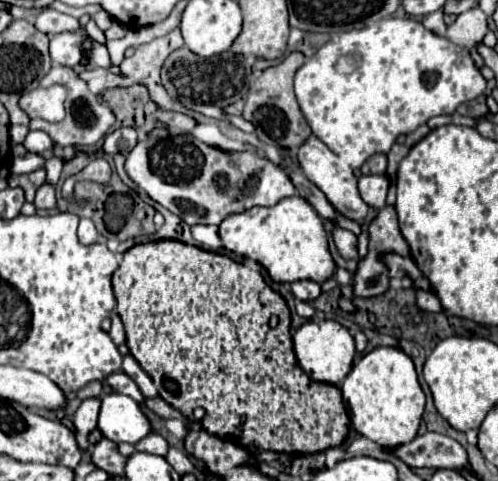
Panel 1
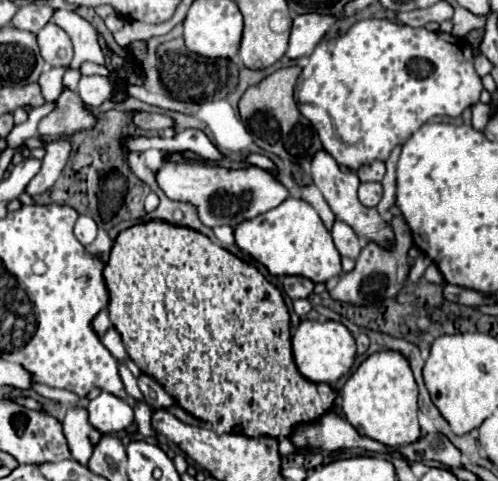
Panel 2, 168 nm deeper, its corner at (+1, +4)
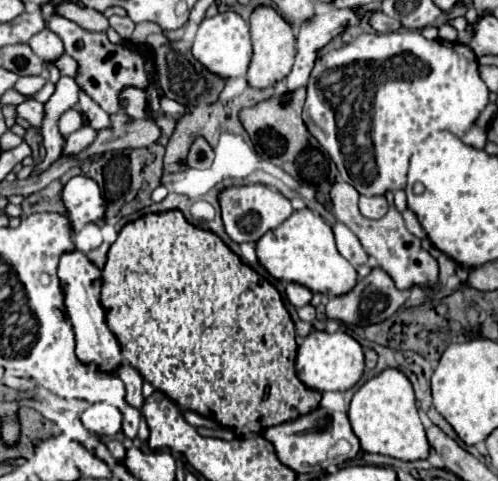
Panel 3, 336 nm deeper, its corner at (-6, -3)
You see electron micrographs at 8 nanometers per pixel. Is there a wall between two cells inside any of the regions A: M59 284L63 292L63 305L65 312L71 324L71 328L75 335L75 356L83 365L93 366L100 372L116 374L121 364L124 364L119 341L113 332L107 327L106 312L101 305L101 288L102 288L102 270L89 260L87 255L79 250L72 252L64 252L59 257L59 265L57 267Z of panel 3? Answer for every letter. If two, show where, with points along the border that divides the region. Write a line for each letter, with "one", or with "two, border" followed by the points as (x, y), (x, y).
A: one

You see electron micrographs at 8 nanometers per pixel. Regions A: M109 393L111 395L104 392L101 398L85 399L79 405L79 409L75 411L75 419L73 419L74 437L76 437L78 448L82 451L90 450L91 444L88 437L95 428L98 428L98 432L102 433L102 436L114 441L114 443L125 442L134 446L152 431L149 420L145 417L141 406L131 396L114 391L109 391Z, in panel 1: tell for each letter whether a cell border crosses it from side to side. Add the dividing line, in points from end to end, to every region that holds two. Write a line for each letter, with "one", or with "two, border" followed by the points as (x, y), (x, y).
A: two, border (100, 398), (98, 413), (97, 427)

